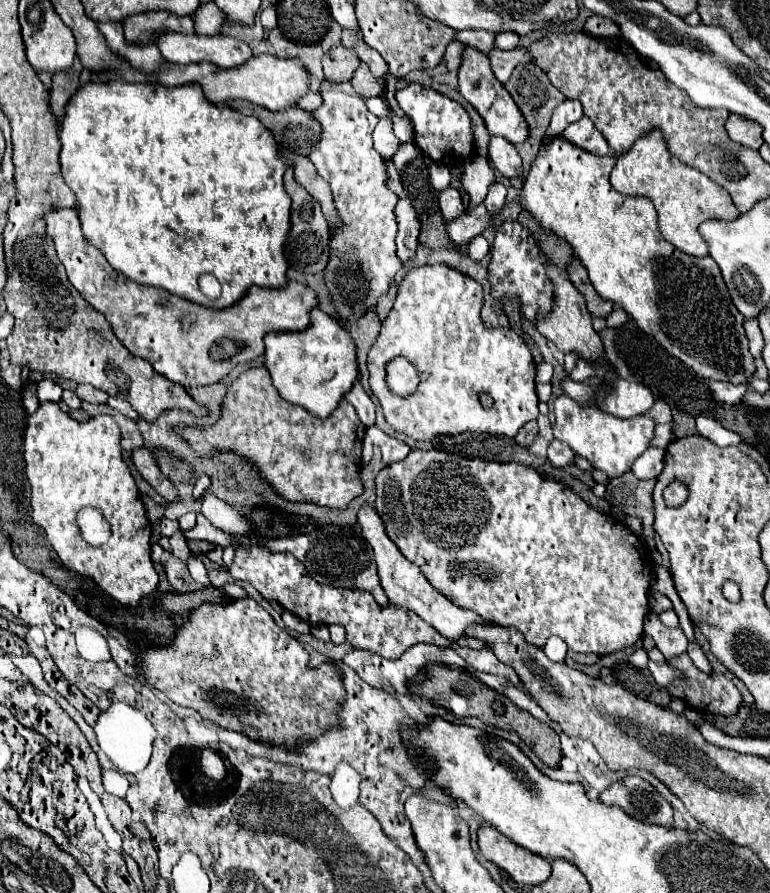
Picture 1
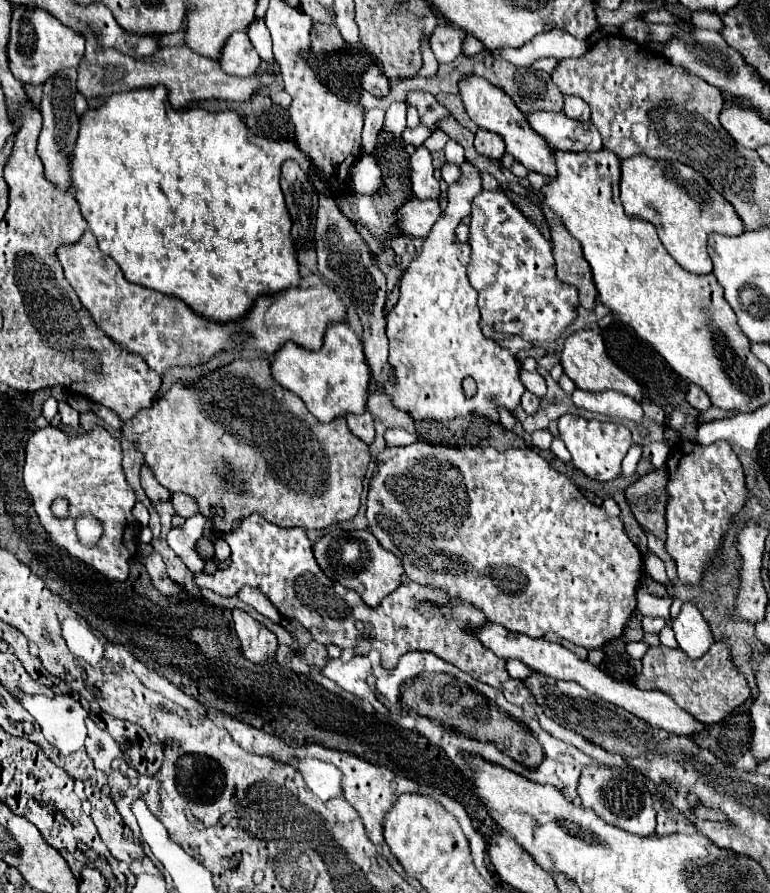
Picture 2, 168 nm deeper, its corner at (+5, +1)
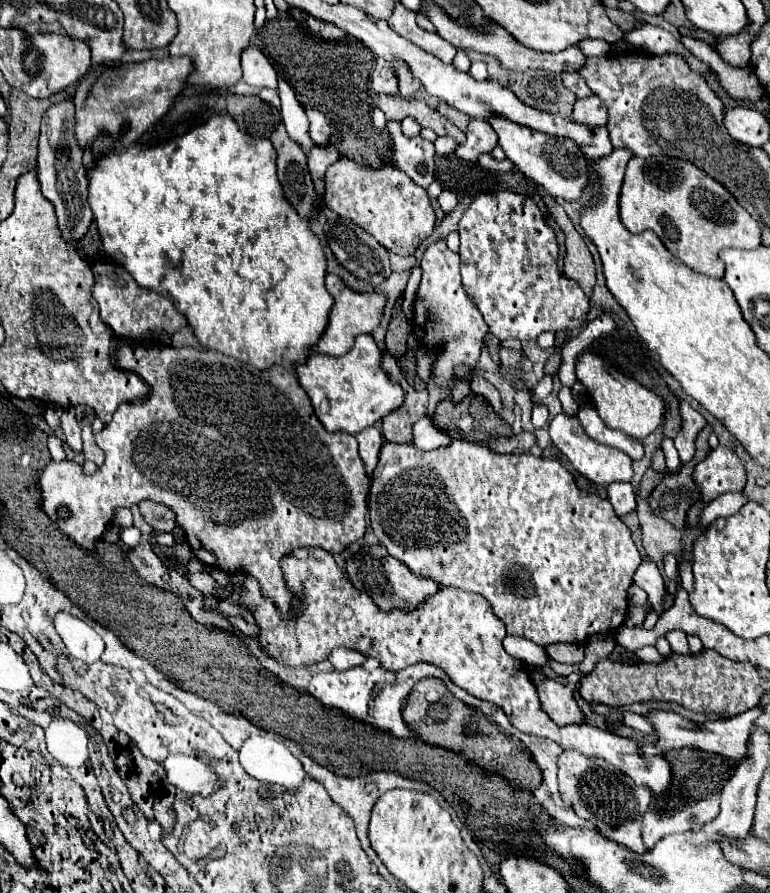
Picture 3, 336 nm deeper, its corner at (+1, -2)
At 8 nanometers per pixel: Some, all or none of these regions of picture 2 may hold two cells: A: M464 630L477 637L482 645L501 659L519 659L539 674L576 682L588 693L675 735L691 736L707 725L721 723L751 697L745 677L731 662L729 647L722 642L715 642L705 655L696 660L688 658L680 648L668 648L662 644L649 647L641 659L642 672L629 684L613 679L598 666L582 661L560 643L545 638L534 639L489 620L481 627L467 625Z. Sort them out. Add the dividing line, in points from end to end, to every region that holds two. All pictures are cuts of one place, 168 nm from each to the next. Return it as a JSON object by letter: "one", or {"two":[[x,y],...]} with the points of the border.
{"A":{"two":[[632,682],[640,688],[657,689],[666,692],[677,704],[705,725]]}}

